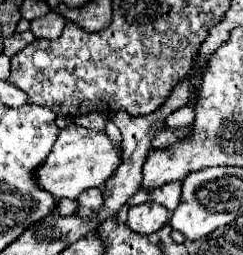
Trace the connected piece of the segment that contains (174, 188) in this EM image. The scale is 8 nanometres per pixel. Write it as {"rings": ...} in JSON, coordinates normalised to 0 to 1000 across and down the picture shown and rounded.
{"rings":[[[700,710],[700,718],[675,718],[667,733],[642,733],[642,741],[617,741],[617,749],[568,749],[535,788],[527,804],[576,804],[576,796],[658,796],[675,804],[683,820],[716,827],[733,788],[741,788],[741,733],[749,733],[749,710]]]}

